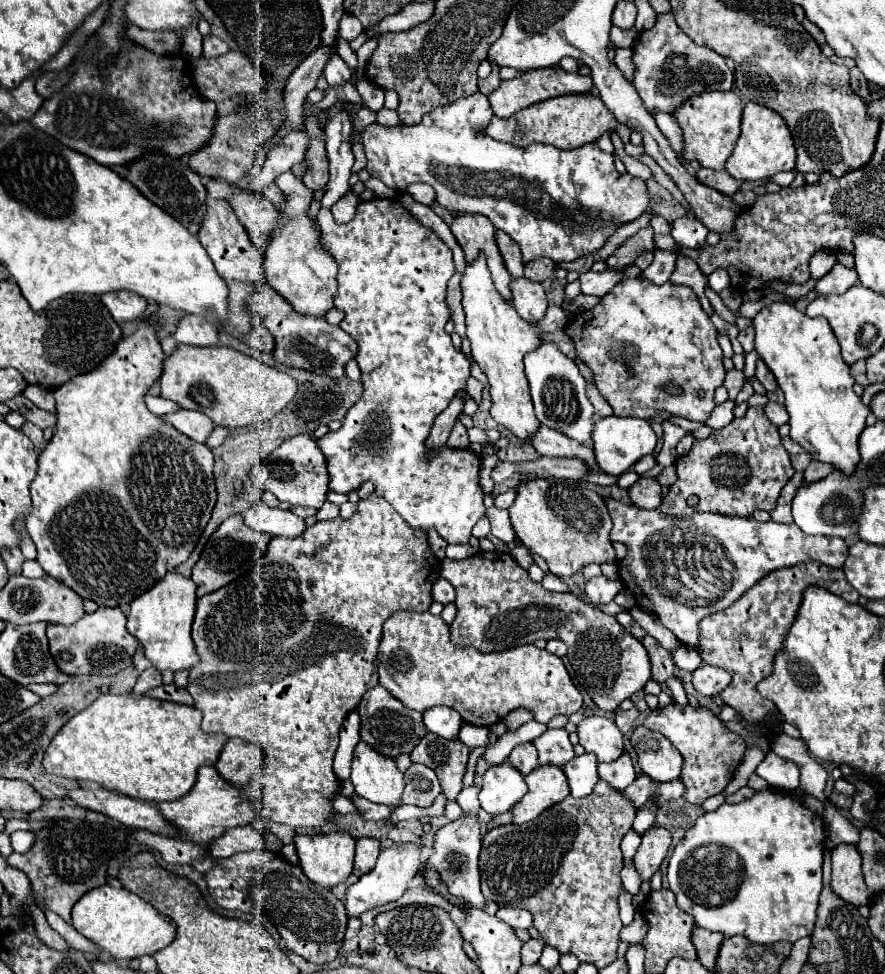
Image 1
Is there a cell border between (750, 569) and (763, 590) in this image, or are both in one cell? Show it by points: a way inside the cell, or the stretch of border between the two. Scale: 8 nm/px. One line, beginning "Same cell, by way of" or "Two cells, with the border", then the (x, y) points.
Two cells, with the border (713, 613), (730, 607), (734, 601), (737, 601), (744, 593), (747, 593), (758, 581), (767, 577), (768, 573), (792, 567), (796, 563), (809, 561)

